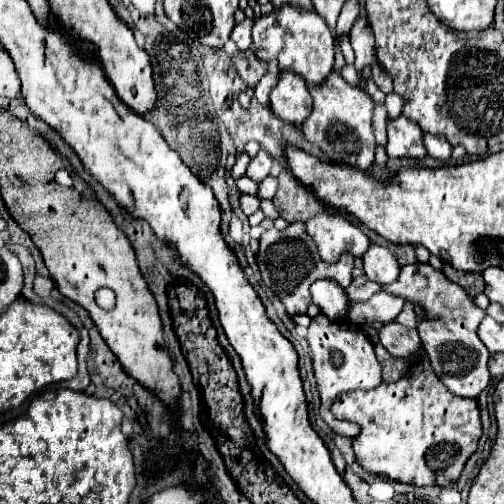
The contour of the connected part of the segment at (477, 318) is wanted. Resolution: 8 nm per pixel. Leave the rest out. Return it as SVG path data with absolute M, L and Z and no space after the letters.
M413 263L401 267L401 273L395 283L383 287L387 293L399 295L415 305L421 305L425 319L417 325L423 351L427 353L433 373L441 379L441 383L463 397L477 397L489 385L487 359L489 351L481 345L477 337L477 325L483 321L485 311L479 309L463 287L449 281L441 271L433 269L429 263Z

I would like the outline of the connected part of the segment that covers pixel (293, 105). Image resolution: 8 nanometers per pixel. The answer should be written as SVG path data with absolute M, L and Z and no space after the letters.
M281 73L277 87L271 91L271 109L275 117L291 125L301 125L309 117L309 87L297 73Z

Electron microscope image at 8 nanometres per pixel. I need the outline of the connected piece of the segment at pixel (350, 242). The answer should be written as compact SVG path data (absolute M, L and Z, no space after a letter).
M317 215L313 219L305 221L307 233L313 237L321 257L325 261L337 261L339 253L349 251L355 257L361 257L371 241L365 237L363 231L359 231L353 223L341 219L341 217L329 217L329 215Z

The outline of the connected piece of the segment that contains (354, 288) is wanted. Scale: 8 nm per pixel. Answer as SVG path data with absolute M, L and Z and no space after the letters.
M365 275L355 277L355 279L351 281L351 285L345 289L345 293L347 293L349 301L353 301L353 303L367 301L367 299L369 299L371 295L375 295L377 291L381 291L381 285L377 285L377 283L373 283L373 281L369 281Z

